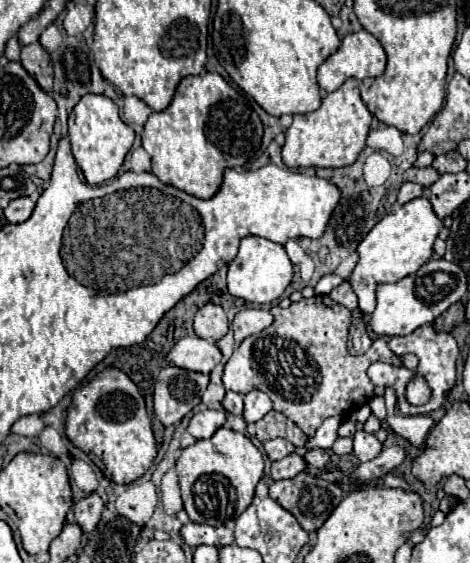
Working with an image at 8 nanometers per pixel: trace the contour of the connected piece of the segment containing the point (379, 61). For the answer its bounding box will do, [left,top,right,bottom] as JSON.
[318,29,386,93]

